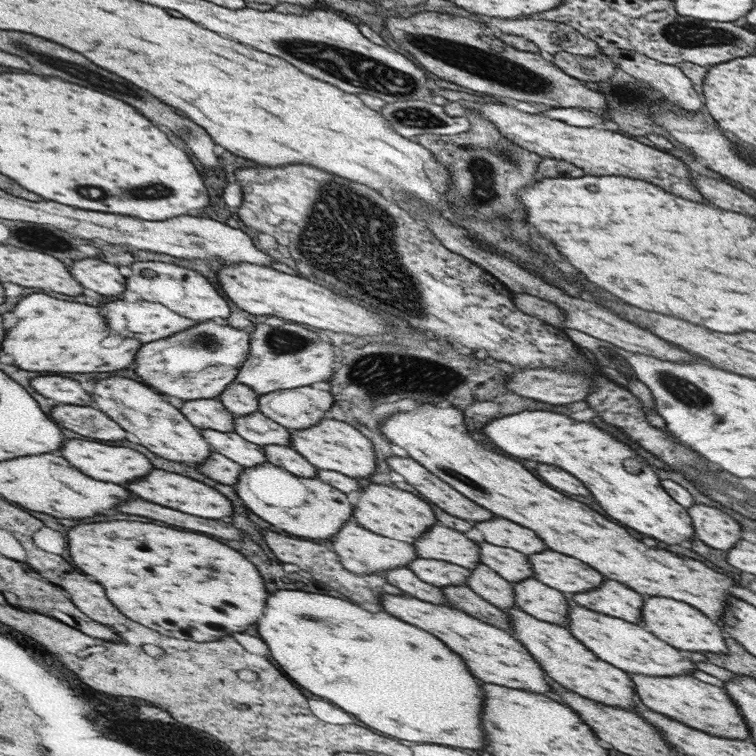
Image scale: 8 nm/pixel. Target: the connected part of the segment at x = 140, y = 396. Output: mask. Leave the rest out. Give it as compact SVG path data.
M112 376L98 380L94 384L94 390L90 392L94 406L100 406L108 418L114 422L120 422L124 430L132 432L142 446L146 446L150 452L174 460L174 462L188 462L188 464L200 464L210 456L210 446L206 440L200 436L200 430L192 426L178 408L170 406L168 402L162 400L160 394L152 392L148 386L138 384L136 380L122 378L122 376Z

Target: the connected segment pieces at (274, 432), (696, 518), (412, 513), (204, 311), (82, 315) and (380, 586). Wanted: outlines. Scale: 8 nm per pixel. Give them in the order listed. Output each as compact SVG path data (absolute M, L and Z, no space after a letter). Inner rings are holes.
M260 412L248 414L248 416L234 417L235 434L240 434L244 440L260 446L268 444L286 444L290 446L290 434L284 426L272 422Z
M694 503L687 508L694 522L698 540L716 550L729 551L740 539L740 524L731 515L704 504Z
M368 484L364 490L360 490L358 502L354 506L354 518L360 522L360 526L364 526L380 536L396 538L396 540L408 542L408 544L412 544L416 538L420 538L420 534L424 534L430 526L436 524L434 512L430 510L430 506L424 500L420 500L418 496L414 496L410 492L382 486L382 484Z
M134 262L130 266L130 272L132 274L128 276L126 288L130 292L140 294L142 300L160 302L170 310L176 310L176 314L184 314L186 318L191 318L195 322L212 321L213 318L227 319L230 316L228 302L224 300L224 296L220 296L216 286L202 276L202 272L186 270L164 262ZM144 270L148 270L148 274L144 274Z
M42 292L22 298L14 314L18 318L16 326L10 328L8 338L4 338L4 352L14 358L14 364L22 370L32 372L112 372L130 366L136 358L140 342L134 338L124 338L122 344L106 348L102 340L110 336L104 316L98 308L88 304L66 302L50 298Z
M262 530L262 536L264 536L268 548L272 550L272 554L280 562L290 562L290 564L300 566L302 570L310 572L318 582L324 582L326 586L338 590L340 594L344 594L346 598L350 598L354 602L372 602L372 604L378 604L378 600L380 600L382 594L400 594L400 596L404 596L402 590L398 590L392 584L388 584L382 576L376 576L376 574L358 576L358 574L352 574L352 572L344 570L342 564L340 564L340 560L338 560L338 556L332 550L326 550L320 544L314 544L314 542L308 542L308 540L300 540L300 538L282 536L282 534L270 532L270 530Z

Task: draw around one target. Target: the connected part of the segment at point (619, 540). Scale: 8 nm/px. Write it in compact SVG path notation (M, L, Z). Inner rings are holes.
M420 404L412 411L398 411L381 424L381 435L391 441L398 452L413 458L492 514L534 530L548 548L586 562L606 578L622 582L638 594L688 602L714 622L720 622L730 598L728 576L714 572L702 562L644 546L640 540L634 540L626 528L602 518L582 502L570 500L538 482L538 478L522 468L522 464L488 450L486 444L474 440L466 430L460 409L433 404Z

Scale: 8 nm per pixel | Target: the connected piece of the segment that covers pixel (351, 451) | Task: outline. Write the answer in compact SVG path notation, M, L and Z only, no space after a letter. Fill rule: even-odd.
M324 418L306 430L292 430L292 446L296 446L296 450L300 450L300 454L312 462L312 466L320 466L322 470L336 470L352 478L368 478L376 468L372 442L350 424L332 418Z

